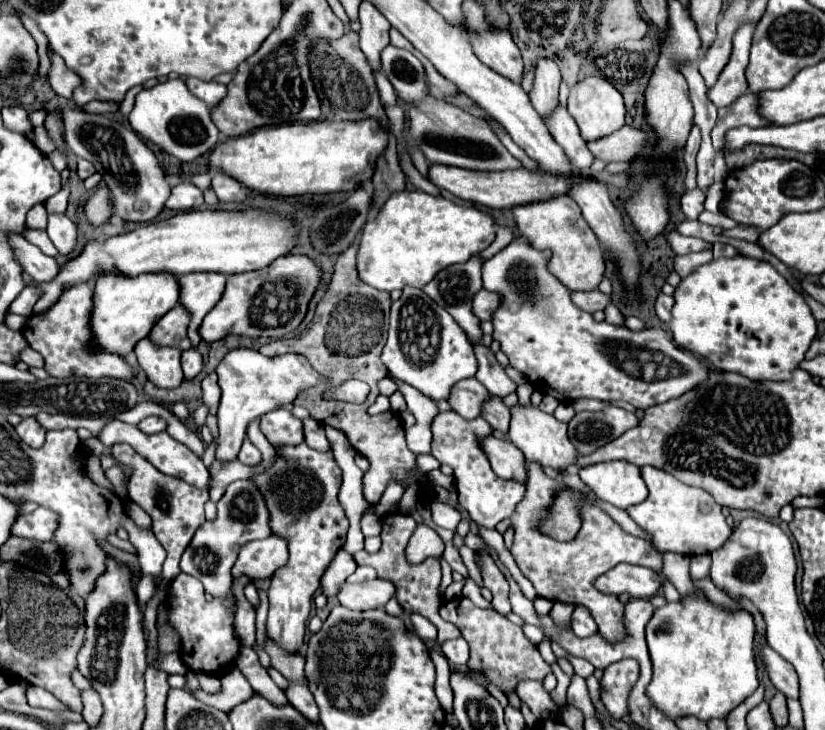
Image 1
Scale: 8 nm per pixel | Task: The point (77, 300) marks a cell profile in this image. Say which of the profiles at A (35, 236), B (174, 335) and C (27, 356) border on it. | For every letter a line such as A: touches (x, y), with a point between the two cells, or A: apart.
A: apart
B: apart
C: touches (38, 353)

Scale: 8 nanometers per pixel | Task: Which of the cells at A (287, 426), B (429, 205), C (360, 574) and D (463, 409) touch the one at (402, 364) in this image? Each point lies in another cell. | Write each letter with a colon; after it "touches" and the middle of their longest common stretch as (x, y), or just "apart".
A: apart
B: touches (411, 286)
C: apart
D: touches (456, 382)

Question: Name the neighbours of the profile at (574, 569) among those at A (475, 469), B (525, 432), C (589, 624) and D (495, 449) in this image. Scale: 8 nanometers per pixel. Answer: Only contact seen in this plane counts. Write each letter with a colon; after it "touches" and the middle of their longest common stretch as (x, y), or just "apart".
A: touches (521, 500)
B: touches (537, 462)
C: touches (591, 614)
D: touches (527, 473)

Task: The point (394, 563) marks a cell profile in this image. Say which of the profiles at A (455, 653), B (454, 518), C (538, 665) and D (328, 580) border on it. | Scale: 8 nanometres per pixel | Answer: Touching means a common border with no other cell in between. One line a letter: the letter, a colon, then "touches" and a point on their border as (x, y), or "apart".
A: touches (449, 639)
B: apart
C: touches (448, 620)
D: touches (355, 561)

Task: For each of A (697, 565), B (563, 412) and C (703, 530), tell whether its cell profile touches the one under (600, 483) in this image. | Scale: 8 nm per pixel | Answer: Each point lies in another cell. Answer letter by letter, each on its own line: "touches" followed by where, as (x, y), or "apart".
A: apart
B: apart
C: touches (646, 487)

